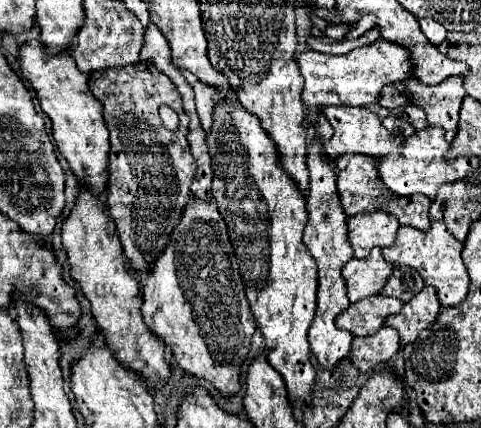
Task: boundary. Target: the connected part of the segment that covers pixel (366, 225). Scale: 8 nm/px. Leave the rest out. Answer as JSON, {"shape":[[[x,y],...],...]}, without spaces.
{"shape":[[[376,210],[370,214],[356,214],[348,220],[348,236],[356,258],[366,258],[374,246],[386,248],[396,240],[400,222],[396,216]]]}

